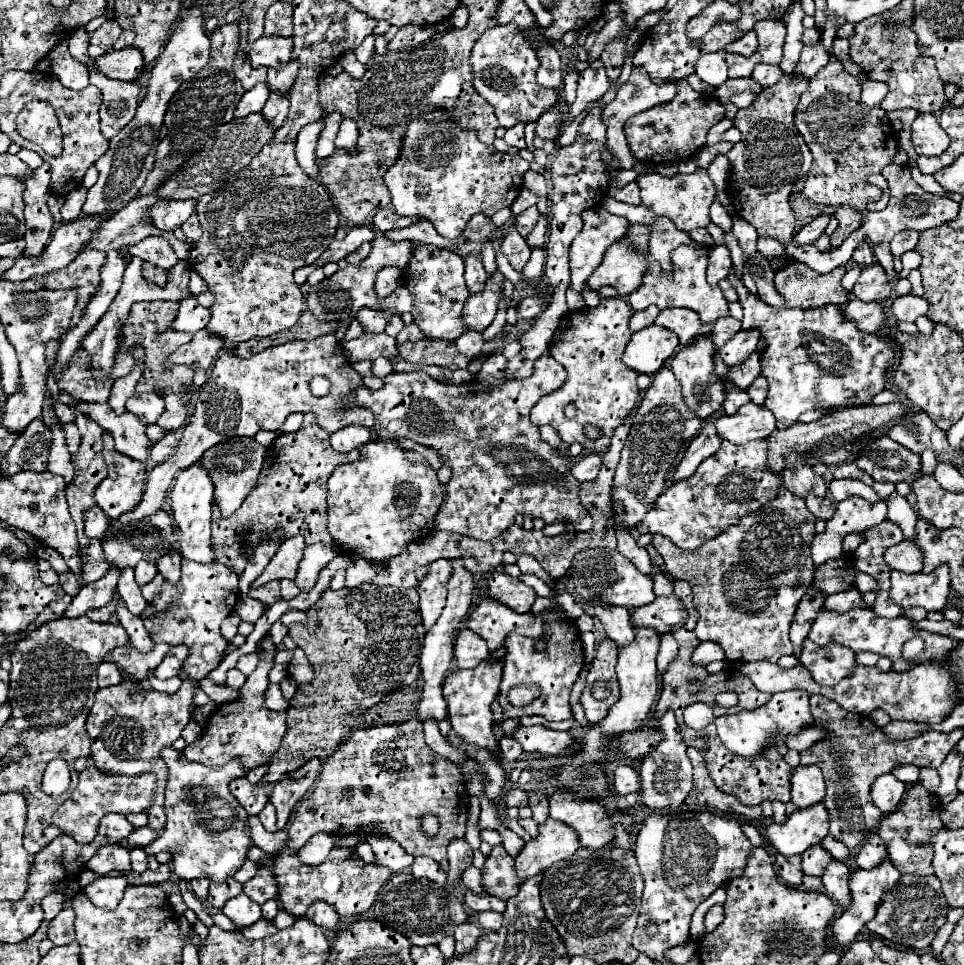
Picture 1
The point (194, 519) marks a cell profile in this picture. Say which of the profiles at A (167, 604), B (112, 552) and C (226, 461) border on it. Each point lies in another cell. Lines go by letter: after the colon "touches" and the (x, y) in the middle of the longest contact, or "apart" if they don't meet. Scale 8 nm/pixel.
A: touches (198, 561)
B: touches (174, 527)
C: touches (210, 479)

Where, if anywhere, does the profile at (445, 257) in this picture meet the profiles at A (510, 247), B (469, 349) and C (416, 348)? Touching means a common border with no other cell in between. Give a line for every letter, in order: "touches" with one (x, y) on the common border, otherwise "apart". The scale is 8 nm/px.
A: apart
B: touches (461, 335)
C: touches (430, 338)

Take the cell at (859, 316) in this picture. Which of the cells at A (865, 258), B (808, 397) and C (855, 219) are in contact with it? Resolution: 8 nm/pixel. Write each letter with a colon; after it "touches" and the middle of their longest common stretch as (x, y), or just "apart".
A: apart
B: touches (855, 324)
C: apart

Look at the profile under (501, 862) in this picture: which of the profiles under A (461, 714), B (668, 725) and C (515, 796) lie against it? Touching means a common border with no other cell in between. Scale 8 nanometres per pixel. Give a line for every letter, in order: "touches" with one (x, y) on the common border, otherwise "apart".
A: apart
B: apart
C: apart

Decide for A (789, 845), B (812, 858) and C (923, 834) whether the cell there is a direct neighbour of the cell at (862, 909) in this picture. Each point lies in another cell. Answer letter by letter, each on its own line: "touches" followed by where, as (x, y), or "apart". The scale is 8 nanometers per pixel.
A: apart
B: apart
C: touches (893, 865)

